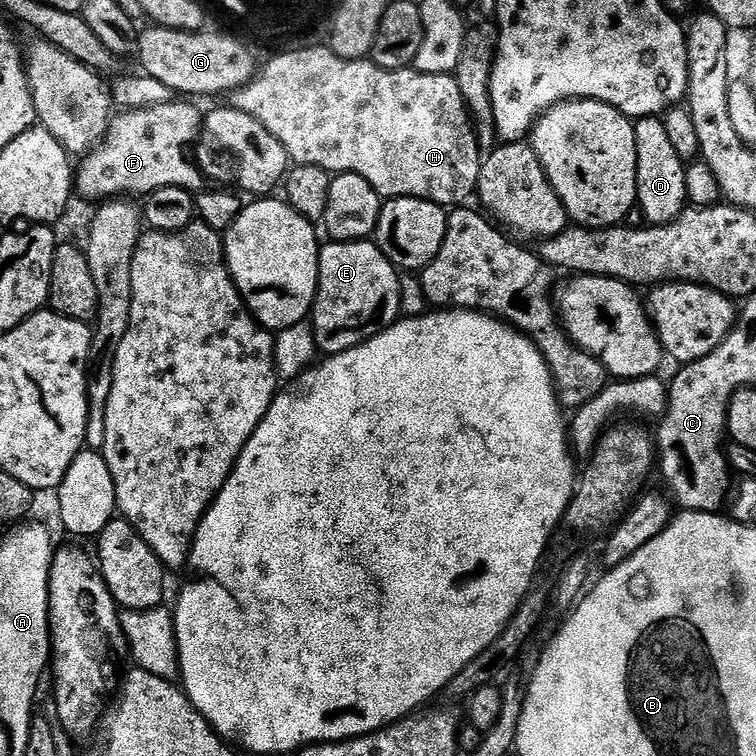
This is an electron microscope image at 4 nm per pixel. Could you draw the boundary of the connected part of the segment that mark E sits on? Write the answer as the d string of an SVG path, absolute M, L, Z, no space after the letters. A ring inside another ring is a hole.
M371 239L325 243L320 250L320 281L310 313L310 327L317 349L324 354L348 352L389 324L395 324L401 315L399 275L396 265L384 257L380 247Z

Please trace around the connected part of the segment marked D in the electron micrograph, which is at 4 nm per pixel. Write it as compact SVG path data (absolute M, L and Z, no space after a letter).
M645 116L635 121L637 136L637 200L636 203L641 210L643 219L649 225L668 224L672 220L677 220L681 212L688 204L686 194L686 167L685 161L678 158L674 151L674 146L670 138L666 135L666 126L663 119L654 116Z

